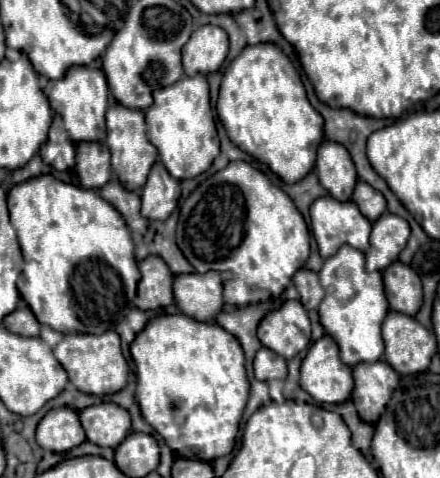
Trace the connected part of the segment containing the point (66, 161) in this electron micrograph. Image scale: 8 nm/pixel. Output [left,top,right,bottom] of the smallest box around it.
[41,114,73,170]

